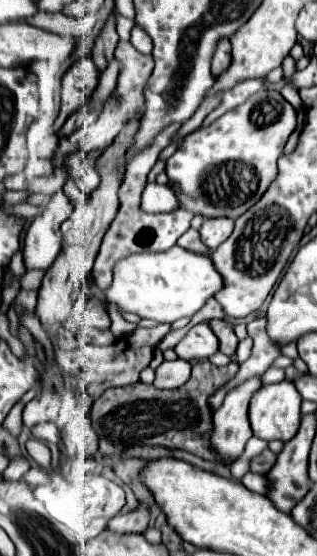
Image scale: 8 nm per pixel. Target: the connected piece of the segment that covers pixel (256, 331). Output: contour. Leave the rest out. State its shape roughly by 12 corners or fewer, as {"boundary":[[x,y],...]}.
{"boundary":[[266,317],[248,323],[252,355],[228,385],[210,397],[212,409],[242,381],[262,375],[282,355],[268,339]]}

